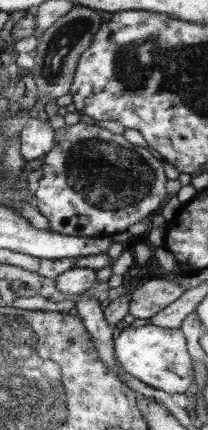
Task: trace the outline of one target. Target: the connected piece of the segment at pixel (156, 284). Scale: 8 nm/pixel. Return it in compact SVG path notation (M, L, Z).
M164 277L151 278L147 283L127 286L131 293L129 313L135 318L149 319L157 315L163 307L171 305L185 289Z

